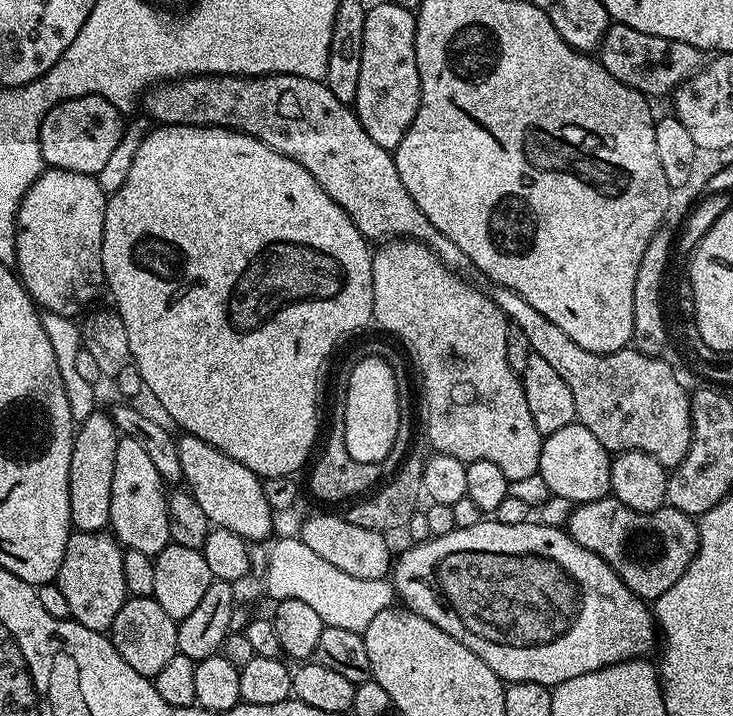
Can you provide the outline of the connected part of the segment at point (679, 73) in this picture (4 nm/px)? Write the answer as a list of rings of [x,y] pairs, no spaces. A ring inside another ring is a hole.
[[[619,22],[609,23],[604,41],[598,49],[600,64],[618,82],[636,88],[644,96],[655,98],[675,93],[684,81],[688,80],[702,67],[701,49],[690,46],[686,42],[678,42],[670,38],[658,38],[654,34],[642,34],[642,30],[634,30],[634,26]]]

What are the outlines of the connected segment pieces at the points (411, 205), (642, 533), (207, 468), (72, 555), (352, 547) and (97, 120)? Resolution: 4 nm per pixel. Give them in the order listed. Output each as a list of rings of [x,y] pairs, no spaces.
[[[273,74],[270,76],[182,76],[178,80],[166,80],[152,85],[142,97],[142,105],[148,116],[157,125],[189,124],[203,128],[228,128],[232,132],[241,132],[250,138],[258,138],[258,142],[266,142],[270,150],[278,150],[278,154],[286,154],[298,166],[310,170],[312,177],[342,206],[342,210],[358,226],[365,240],[369,242],[387,242],[393,238],[417,240],[425,244],[430,251],[453,270],[472,268],[470,258],[446,238],[418,210],[414,198],[402,186],[402,178],[398,178],[398,166],[393,153],[389,149],[378,146],[366,130],[362,130],[362,122],[356,117],[349,105],[338,102],[334,94],[323,80],[298,78],[294,74]]]
[[[611,495],[575,505],[568,516],[566,531],[578,546],[598,554],[625,586],[645,602],[655,602],[682,578],[686,566],[696,557],[700,541],[697,521],[677,508],[665,506],[653,512],[639,512]]]
[[[187,434],[176,441],[178,462],[182,462],[182,474],[187,491],[191,492],[198,506],[202,506],[209,525],[234,530],[249,542],[264,542],[273,535],[273,511],[263,494],[261,477],[252,473],[242,462],[234,462],[214,446]]]
[[[73,531],[66,542],[66,554],[62,558],[62,566],[54,583],[62,590],[62,595],[70,606],[71,619],[92,632],[107,633],[118,610],[122,610],[124,601],[129,597],[126,578],[122,578],[124,554],[125,549],[107,531]]]
[[[320,512],[317,516],[305,515],[301,524],[298,539],[306,542],[318,558],[330,562],[330,566],[338,566],[346,574],[363,580],[383,580],[394,567],[394,552],[388,549],[385,533],[375,532],[363,526],[351,525],[343,515],[331,516],[328,512]]]
[[[79,96],[54,106],[40,127],[40,153],[45,165],[95,176],[106,166],[114,146],[124,137],[126,124],[120,121],[120,116],[121,109],[100,96]]]

